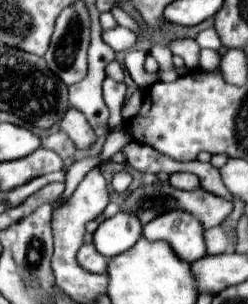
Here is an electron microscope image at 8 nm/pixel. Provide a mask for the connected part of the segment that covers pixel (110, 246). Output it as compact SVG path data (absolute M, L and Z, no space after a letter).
M118 212L116 216L104 220L94 232L94 246L106 258L118 256L130 250L142 236L142 226L134 214Z

